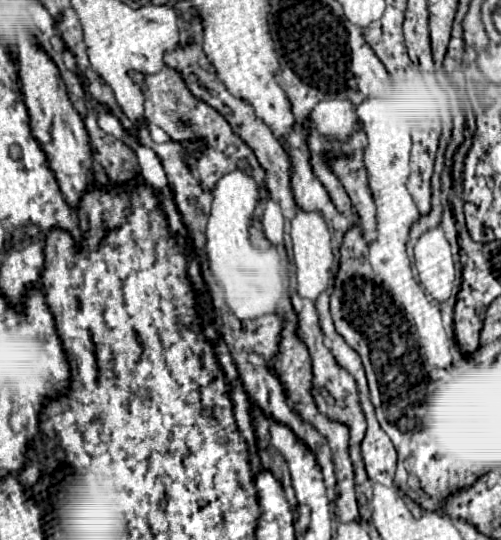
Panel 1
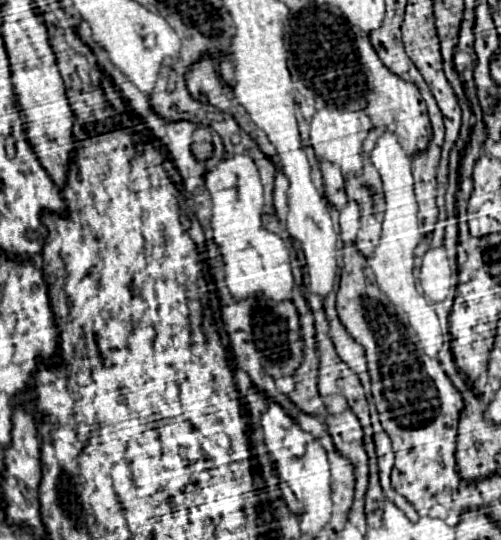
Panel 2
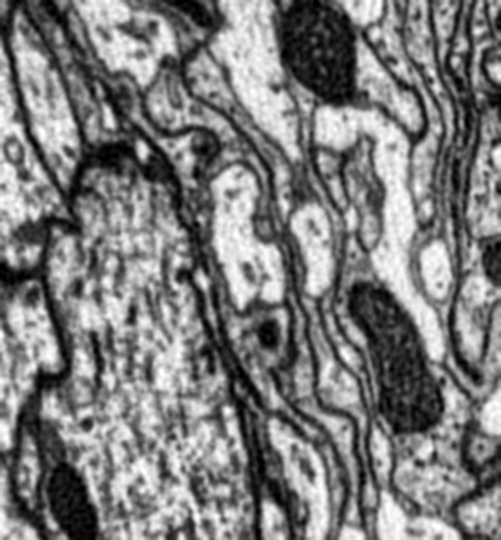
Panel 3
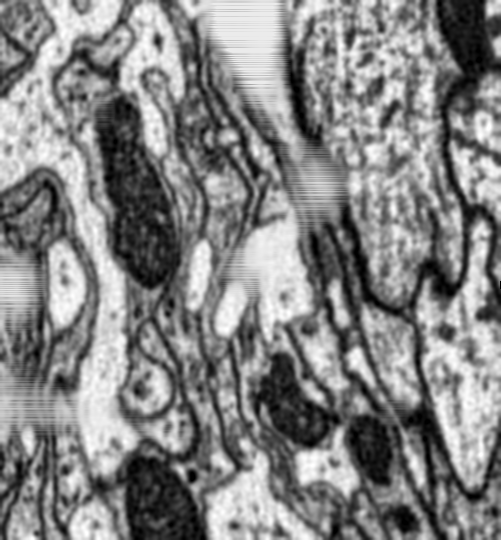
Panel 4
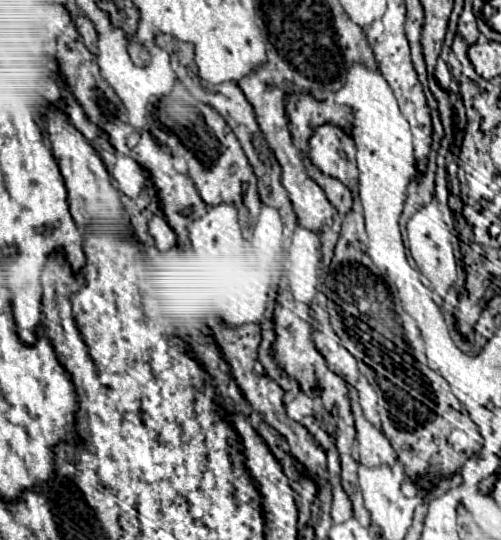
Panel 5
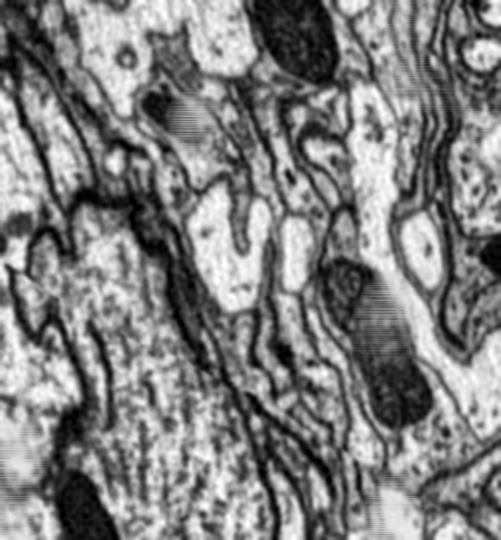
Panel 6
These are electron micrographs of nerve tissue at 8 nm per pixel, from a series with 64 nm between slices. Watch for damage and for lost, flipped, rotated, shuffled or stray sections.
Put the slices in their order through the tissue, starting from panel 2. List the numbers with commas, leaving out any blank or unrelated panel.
2, 3, 1, 6, 5, 4

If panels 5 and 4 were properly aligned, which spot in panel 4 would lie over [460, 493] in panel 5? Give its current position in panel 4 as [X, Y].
[79, 26]

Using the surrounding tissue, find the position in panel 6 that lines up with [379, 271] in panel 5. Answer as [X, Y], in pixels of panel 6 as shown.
[367, 264]

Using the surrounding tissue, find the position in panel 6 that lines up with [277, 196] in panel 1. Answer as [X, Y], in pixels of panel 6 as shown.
[265, 189]

